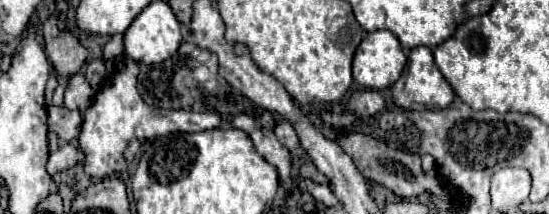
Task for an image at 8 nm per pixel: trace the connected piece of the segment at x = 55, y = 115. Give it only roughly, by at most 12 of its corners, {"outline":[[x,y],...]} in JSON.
{"outline":[[47,106],[47,126],[63,142],[79,136],[83,116]]}

